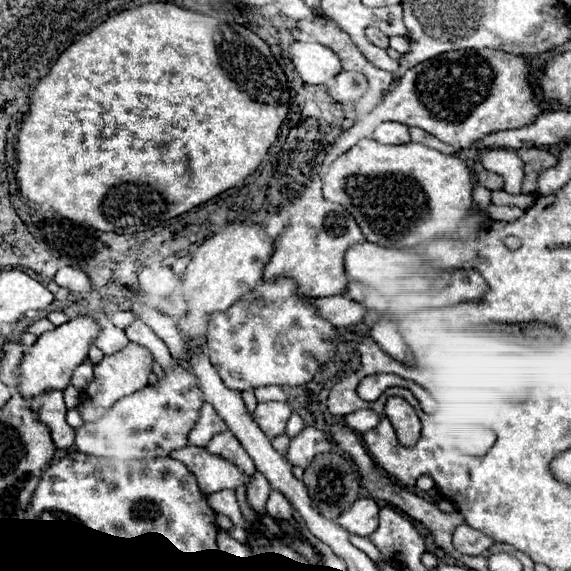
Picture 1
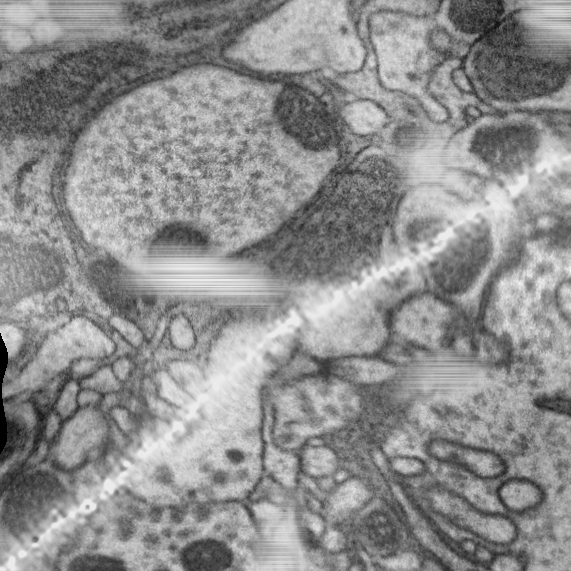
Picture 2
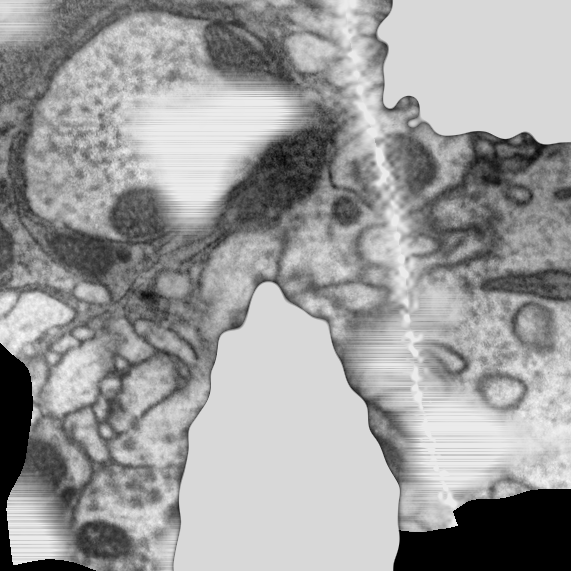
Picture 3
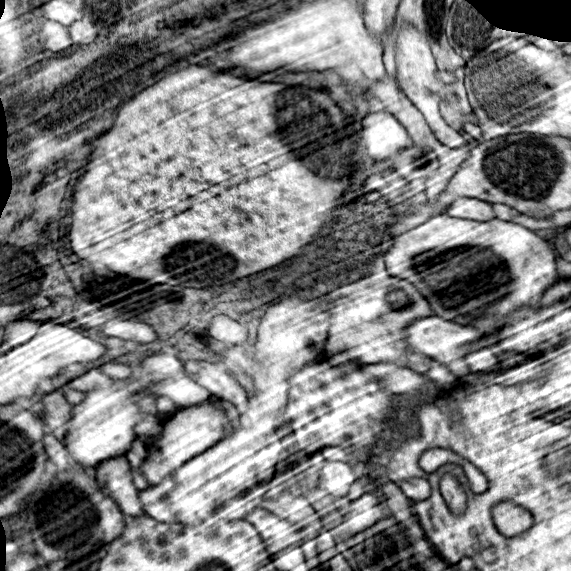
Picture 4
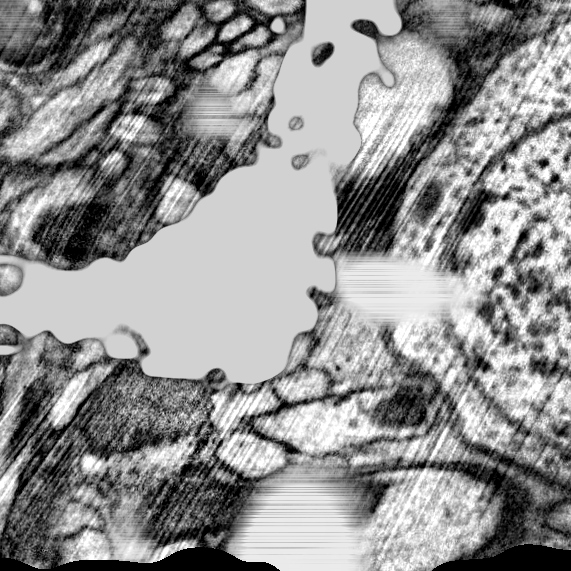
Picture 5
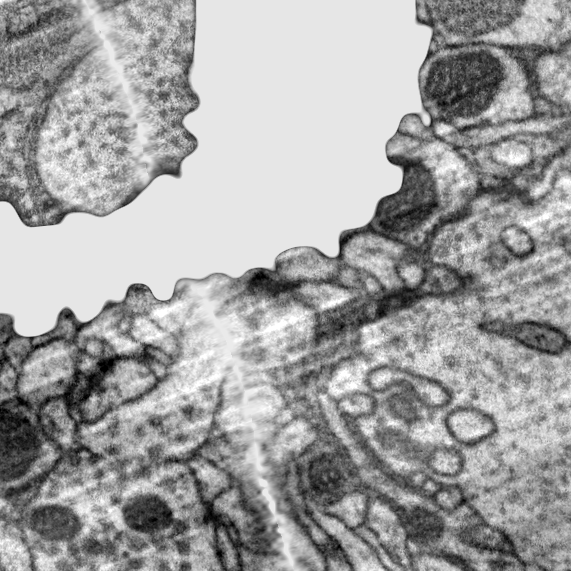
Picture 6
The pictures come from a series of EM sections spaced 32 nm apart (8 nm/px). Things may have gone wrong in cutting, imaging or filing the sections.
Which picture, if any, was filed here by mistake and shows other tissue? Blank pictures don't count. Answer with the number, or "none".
5

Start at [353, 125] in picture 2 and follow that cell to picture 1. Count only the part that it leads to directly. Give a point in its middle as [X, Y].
[315, 64]

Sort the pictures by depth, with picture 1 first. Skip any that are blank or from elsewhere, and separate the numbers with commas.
1, 3, 4, 6, 2

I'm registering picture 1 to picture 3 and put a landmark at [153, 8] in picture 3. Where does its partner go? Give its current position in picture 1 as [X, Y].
[163, 2]

